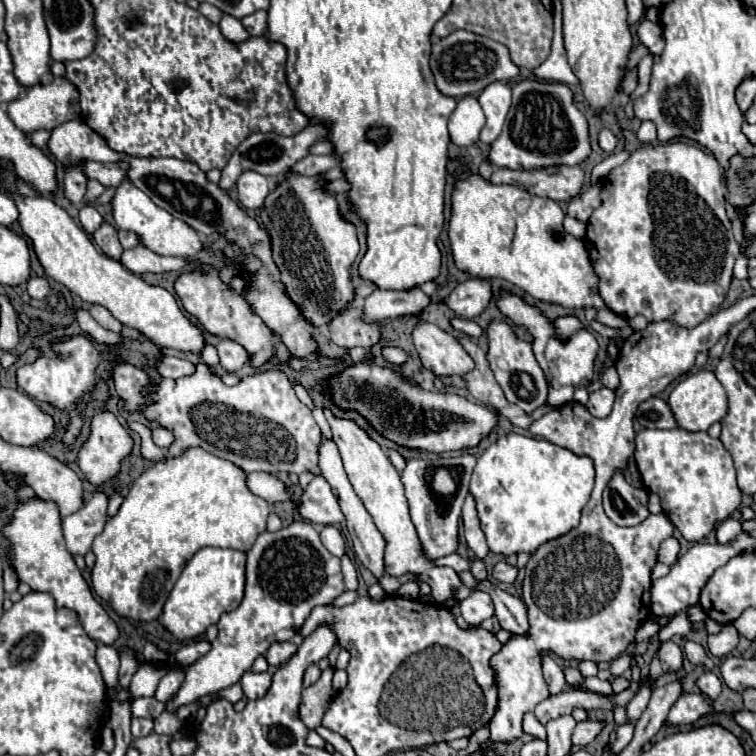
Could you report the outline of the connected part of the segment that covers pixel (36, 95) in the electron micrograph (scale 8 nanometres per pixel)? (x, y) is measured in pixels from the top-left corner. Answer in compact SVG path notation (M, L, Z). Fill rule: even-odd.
M55 77L51 83L33 85L23 97L11 101L7 105L7 115L17 125L17 129L21 129L25 135L31 135L33 131L39 131L39 129L51 131L51 129L59 127L65 121L81 117L79 93L65 77Z

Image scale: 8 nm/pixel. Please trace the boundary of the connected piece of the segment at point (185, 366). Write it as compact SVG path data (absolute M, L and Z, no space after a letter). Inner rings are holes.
M165 357L163 361L155 363L155 369L159 375L171 377L171 379L179 379L179 377L187 377L187 375L195 373L195 365L191 365L191 361L179 359L179 357Z

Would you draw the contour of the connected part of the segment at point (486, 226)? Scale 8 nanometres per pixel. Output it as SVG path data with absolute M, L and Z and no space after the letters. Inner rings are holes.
M449 159L447 173L453 175L455 187L451 195L451 219L449 219L449 243L457 269L473 275L473 277L499 277L511 281L513 285L527 291L531 297L557 303L569 309L577 307L595 307L603 309L605 301L597 291L597 275L593 265L587 259L587 249L583 241L575 239L563 229L563 209L547 197L529 195L525 189L515 185L493 185L483 179L479 173L471 173L469 169L459 171L465 165L463 159Z

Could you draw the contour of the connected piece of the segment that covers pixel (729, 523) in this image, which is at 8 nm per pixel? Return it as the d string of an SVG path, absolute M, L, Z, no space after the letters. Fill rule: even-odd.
M725 519L715 527L715 539L721 545L731 543L741 533L741 523L737 519Z

